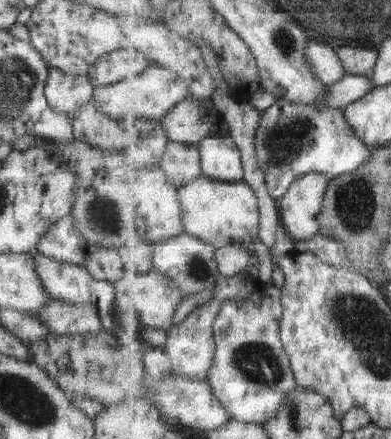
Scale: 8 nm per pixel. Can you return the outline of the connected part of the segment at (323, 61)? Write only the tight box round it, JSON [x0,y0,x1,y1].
[308,42,350,84]

